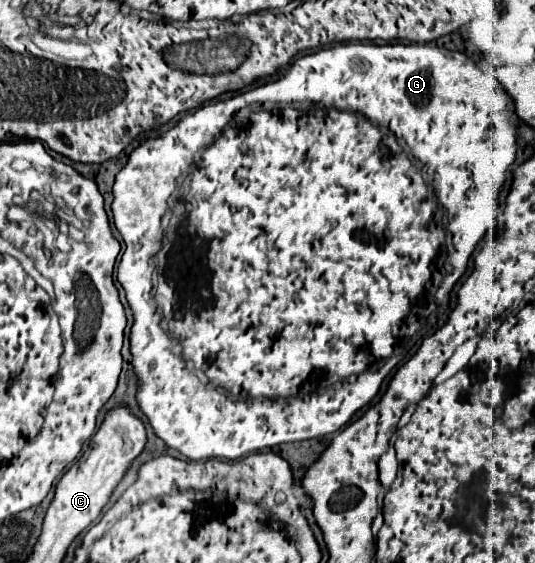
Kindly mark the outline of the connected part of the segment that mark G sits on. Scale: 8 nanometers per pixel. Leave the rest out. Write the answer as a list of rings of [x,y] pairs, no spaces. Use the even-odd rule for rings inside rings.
[[[350,42],[341,43],[341,45],[333,45],[333,47],[327,47],[327,49],[319,49],[317,53],[309,53],[309,55],[297,57],[297,59],[291,63],[289,71],[283,73],[279,79],[269,81],[269,83],[265,83],[265,85],[261,85],[261,87],[257,87],[257,89],[251,89],[251,91],[247,91],[247,93],[239,93],[239,95],[235,95],[235,97],[231,97],[231,99],[203,105],[203,107],[199,107],[197,111],[187,113],[185,117],[181,117],[181,119],[175,123],[175,127],[171,127],[169,131],[165,131],[163,135],[143,139],[143,141],[139,143],[139,147],[135,147],[135,149],[131,151],[127,165],[117,173],[117,179],[115,179],[115,185],[113,185],[113,197],[115,197],[115,199],[113,199],[111,209],[113,209],[115,227],[117,227],[117,231],[121,233],[123,241],[125,241],[125,245],[127,245],[127,249],[125,249],[125,253],[123,253],[123,257],[121,257],[121,265],[119,265],[117,279],[119,279],[119,283],[123,285],[123,289],[127,291],[127,301],[129,301],[129,307],[131,307],[133,317],[135,317],[135,323],[133,323],[131,333],[129,333],[131,355],[133,355],[133,361],[131,361],[131,363],[133,363],[133,371],[135,371],[135,377],[137,377],[137,395],[135,395],[135,397],[137,397],[139,409],[141,409],[141,411],[145,413],[145,417],[149,419],[149,425],[153,427],[155,435],[157,435],[159,439],[163,439],[163,441],[167,443],[167,447],[177,449],[181,455],[189,457],[191,461],[215,459],[215,457],[217,457],[217,459],[235,461],[235,459],[241,459],[241,457],[245,457],[245,455],[249,455],[249,453],[257,453],[257,451],[261,451],[261,449],[265,449],[265,447],[275,447],[275,445],[281,445],[281,443],[305,441],[305,439],[315,439],[315,437],[323,437],[323,435],[335,433],[335,431],[341,429],[361,407],[365,407],[367,403],[371,403],[373,397],[379,393],[383,379],[385,379],[392,369],[396,367],[396,365],[393,366],[393,353],[395,353],[395,349],[397,349],[399,345],[405,345],[409,339],[411,340],[410,342],[416,343],[420,338],[424,337],[420,335],[420,332],[416,335],[415,333],[421,331],[421,329],[425,327],[425,323],[427,323],[427,317],[433,315],[433,313],[437,311],[435,293],[437,293],[437,301],[439,301],[439,313],[445,313],[445,309],[449,307],[449,293],[451,293],[453,285],[459,281],[459,277],[467,271],[469,257],[473,255],[477,243],[481,241],[484,234],[487,235],[487,231],[496,231],[498,229],[499,219],[497,219],[497,215],[499,213],[499,203],[497,203],[497,197],[499,197],[499,191],[501,191],[501,187],[503,187],[507,175],[513,173],[515,161],[517,161],[515,125],[513,125],[513,123],[517,123],[515,105],[513,105],[511,97],[503,91],[503,85],[495,79],[493,71],[487,67],[487,63],[485,63],[484,60],[478,60],[476,63],[464,53],[447,51],[447,49],[439,49],[439,47],[431,47],[429,44],[397,42],[393,43],[393,45],[390,45],[390,43],[377,45],[373,42]],[[251,103],[287,103],[287,107],[267,107],[267,109],[261,107],[261,109],[255,109],[255,111],[249,111],[249,109],[247,109],[247,111],[243,111],[245,115],[241,115],[241,113],[239,113],[239,115],[233,115],[231,121],[227,123],[227,115],[231,115],[231,111],[235,111],[235,107],[243,107],[243,109],[245,109],[245,107],[251,105]],[[372,119],[373,121],[374,119],[384,119],[383,122],[388,129],[381,129],[379,125],[373,125],[373,123],[371,123]],[[399,141],[405,141],[407,147],[409,147],[409,151],[403,149]],[[175,185],[177,185],[177,189],[179,189],[179,193],[181,193],[181,195],[179,195],[179,197],[181,197],[179,201],[183,203],[183,209],[179,211],[179,215],[173,213],[173,217],[171,217],[171,227],[169,227],[171,233],[169,233],[169,231],[163,233],[163,229],[161,229],[161,217],[163,217],[163,213],[167,211],[167,199],[169,199],[169,195],[175,191]],[[447,227],[451,227],[453,233],[451,233],[449,239],[445,241],[445,237],[447,237]],[[164,282],[166,282],[169,287],[173,287],[173,295],[182,298],[177,299],[171,314],[170,312],[168,314],[168,319],[167,312],[164,313],[158,307],[154,297],[157,286],[162,288],[166,287]],[[186,312],[189,312],[189,315],[193,317],[193,319],[191,318],[189,321],[176,321],[176,315],[184,315]],[[165,321],[167,321],[167,327],[168,325],[175,325],[174,327],[177,327],[177,324],[180,325],[181,332],[178,332],[178,336],[173,336],[177,335],[177,332],[172,333],[169,329],[165,329]],[[189,357],[193,357],[195,365],[199,365],[199,367],[191,367]]]

